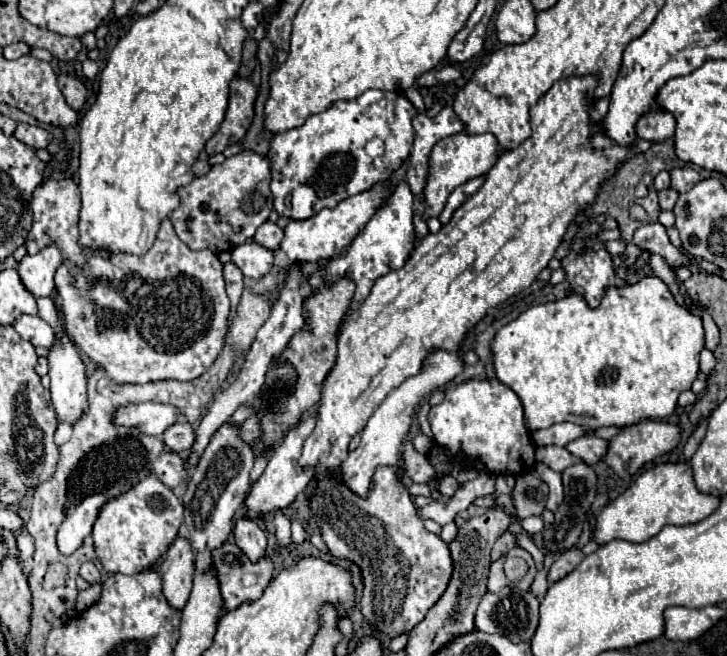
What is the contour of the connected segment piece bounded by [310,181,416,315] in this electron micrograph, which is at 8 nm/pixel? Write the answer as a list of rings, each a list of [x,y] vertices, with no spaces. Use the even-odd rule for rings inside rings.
[[[400,181],[398,187],[394,189],[394,193],[390,195],[388,203],[376,211],[376,215],[368,221],[366,229],[354,239],[354,243],[350,245],[350,251],[346,253],[346,257],[338,257],[338,259],[330,259],[326,271],[318,271],[316,275],[310,277],[310,285],[314,289],[322,287],[328,281],[334,281],[342,275],[348,275],[356,281],[356,293],[354,293],[354,303],[348,311],[354,313],[358,309],[358,305],[368,297],[374,281],[390,271],[400,269],[406,259],[410,257],[410,251],[414,249],[414,227],[412,227],[412,203],[414,203],[414,195],[408,187],[406,181]]]

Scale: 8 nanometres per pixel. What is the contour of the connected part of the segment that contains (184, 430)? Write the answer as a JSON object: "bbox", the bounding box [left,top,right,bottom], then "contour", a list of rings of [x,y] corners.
{"bbox":[162,419,194,453],"contour":[[[180,419],[162,433],[162,441],[170,451],[176,451],[176,453],[188,451],[194,443],[194,429],[188,421]]]}

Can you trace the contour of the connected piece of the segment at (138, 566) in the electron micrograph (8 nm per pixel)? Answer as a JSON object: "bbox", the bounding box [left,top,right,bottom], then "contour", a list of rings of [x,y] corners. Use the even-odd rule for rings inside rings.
{"bbox":[92,475,182,575],"contour":[[[146,475],[126,493],[106,501],[92,529],[94,551],[110,573],[132,575],[152,567],[178,537],[182,525],[182,503],[158,477]]]}

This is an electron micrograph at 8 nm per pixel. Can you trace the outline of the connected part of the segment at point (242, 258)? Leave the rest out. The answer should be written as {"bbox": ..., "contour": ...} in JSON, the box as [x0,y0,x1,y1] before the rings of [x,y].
{"bbox":[232,241,272,279],"contour":[[[248,241],[232,249],[232,263],[242,271],[248,279],[262,279],[272,269],[272,253],[258,243]]]}

